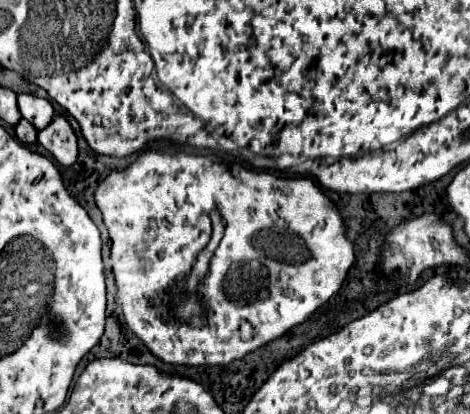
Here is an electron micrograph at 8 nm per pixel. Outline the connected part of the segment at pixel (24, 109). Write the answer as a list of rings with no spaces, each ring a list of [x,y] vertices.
[[[19,96],[19,112],[37,130],[47,128],[47,124],[51,124],[51,120],[55,118],[55,110],[51,102],[37,96]]]

